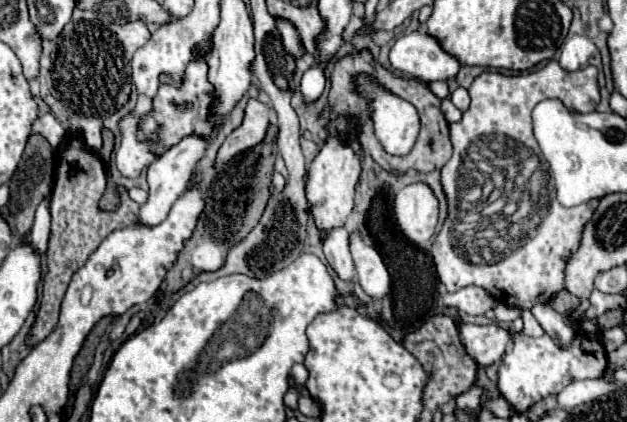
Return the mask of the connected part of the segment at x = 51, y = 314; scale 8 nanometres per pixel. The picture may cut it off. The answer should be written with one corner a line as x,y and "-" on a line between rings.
71,138
65,144
65,150
57,164
55,184
51,192
51,238
47,248
47,266
49,272
43,278
43,300
37,314
37,322
33,326
33,336
29,338
31,344
45,340
59,320
61,300
65,290
71,282
71,276
87,262
87,258
97,250
97,246
117,228
125,228
135,222
139,214
139,204
133,202
125,190
121,190
121,202
115,212
103,212
99,208
99,200
105,192
105,168
101,160
87,150
81,138

